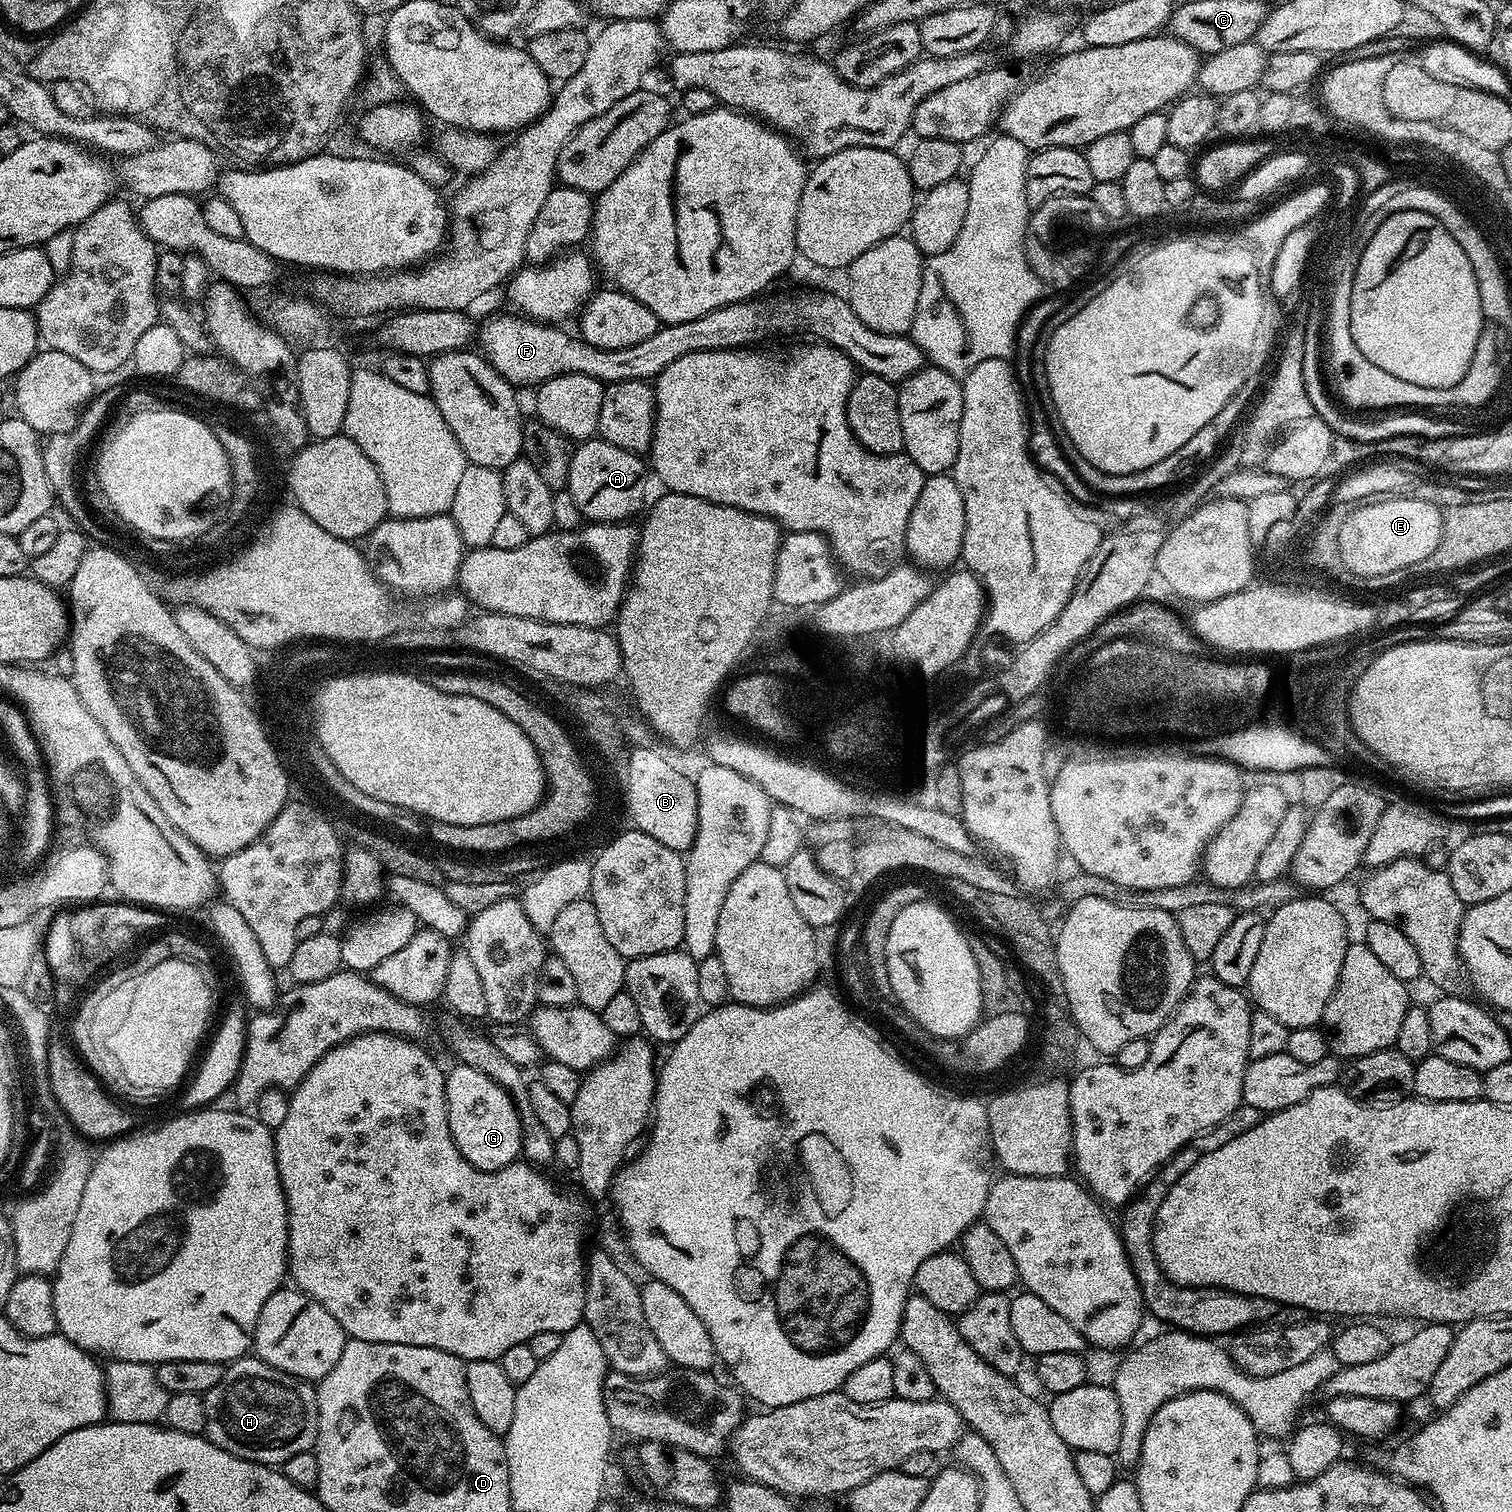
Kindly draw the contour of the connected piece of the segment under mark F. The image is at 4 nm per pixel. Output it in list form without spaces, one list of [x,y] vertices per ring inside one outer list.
[[[806,292],[802,296],[796,297],[780,296],[776,301],[770,301],[769,304],[764,301],[764,298],[753,298],[738,304],[727,304],[718,310],[710,310],[710,314],[706,314],[702,318],[694,318],[690,322],[682,322],[681,324],[662,326],[657,332],[650,334],[650,338],[642,338],[642,342],[638,342],[634,346],[626,346],[622,350],[595,348],[575,335],[572,335],[573,337],[567,336],[563,332],[565,330],[563,327],[541,324],[519,314],[509,315],[492,316],[484,325],[482,323],[479,325],[478,344],[480,340],[480,345],[478,348],[484,359],[488,361],[488,365],[498,374],[502,374],[502,378],[509,380],[513,386],[521,386],[520,384],[539,386],[545,380],[562,374],[586,374],[605,386],[614,382],[630,382],[631,380],[652,382],[662,374],[662,370],[666,370],[666,366],[670,366],[670,362],[682,358],[682,354],[713,352],[719,348],[752,346],[755,345],[755,340],[764,340],[771,332],[809,332],[812,335],[809,337],[842,350],[842,354],[846,354],[861,373],[886,378],[894,385],[909,380],[911,376],[918,374],[926,367],[924,352],[914,343],[911,335],[895,336],[894,334],[882,334],[878,330],[870,330],[870,326],[866,326],[866,322],[862,322],[862,318],[858,318],[858,314],[854,314],[854,310],[847,299],[843,295],[835,296],[832,292]]]

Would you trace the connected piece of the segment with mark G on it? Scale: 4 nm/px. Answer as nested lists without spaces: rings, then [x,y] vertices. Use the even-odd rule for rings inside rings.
[[[461,1063],[455,1067],[444,1077],[444,1093],[450,1134],[462,1158],[483,1172],[496,1172],[507,1164],[517,1163],[521,1155],[522,1126],[515,1102],[486,1074],[478,1074],[478,1070]]]

